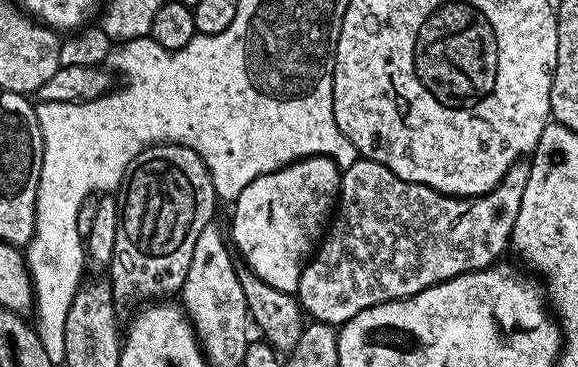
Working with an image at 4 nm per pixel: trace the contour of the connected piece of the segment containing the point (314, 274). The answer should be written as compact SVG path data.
M358 157L357 161L344 167L341 175L341 192L339 201L335 207L335 213L331 218L327 236L322 237L315 253L304 263L299 280L299 288L295 291L295 297L301 303L302 311L310 319L326 322L328 326L340 328L347 320L351 320L359 312L363 312L372 306L378 306L384 302L396 302L398 298L409 298L413 294L423 292L440 282L451 280L460 274L470 274L472 270L488 270L493 262L506 249L511 246L513 229L515 228L515 216L519 216L519 204L523 204L523 188L527 188L527 176L529 175L529 162L522 160L514 164L503 176L503 180L489 194L480 194L478 198L452 198L450 194L440 194L437 190L427 188L423 184L415 184L407 180L399 180L395 172L388 170L383 164L373 162L370 158Z

